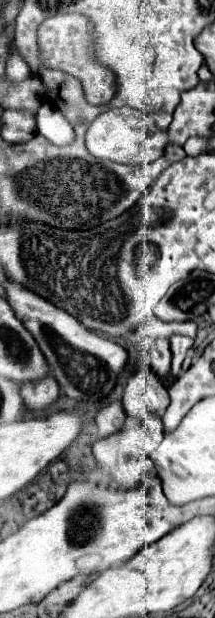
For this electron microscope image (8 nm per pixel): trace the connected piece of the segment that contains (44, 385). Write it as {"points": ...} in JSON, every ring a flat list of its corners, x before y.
{"points":[[47,375,43,381,21,385,21,395,29,409,43,409,59,397,59,385,51,375]]}

